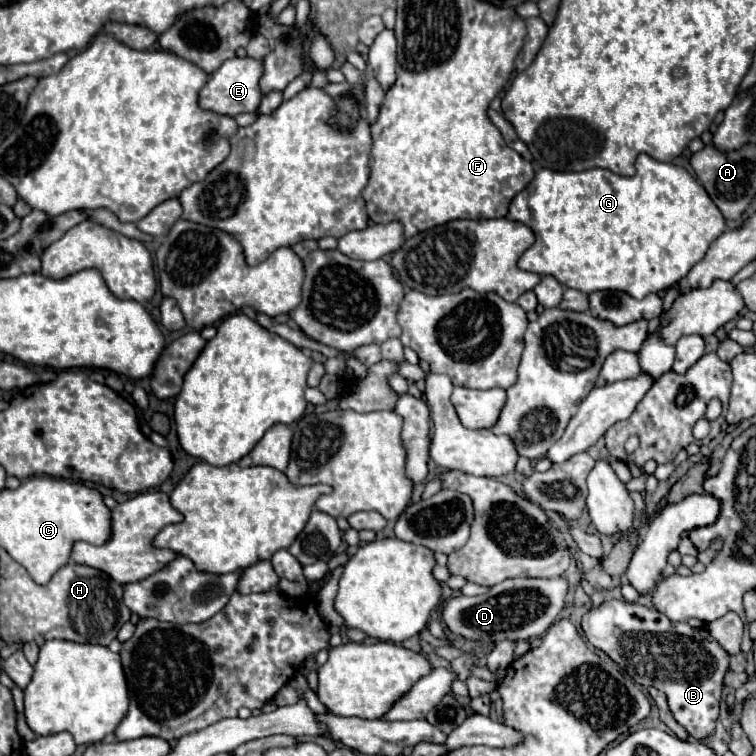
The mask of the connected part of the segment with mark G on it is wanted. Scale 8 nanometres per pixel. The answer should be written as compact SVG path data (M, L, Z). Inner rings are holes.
M639 154L637 162L635 162L635 168L637 168L637 172L633 176L619 176L619 174L615 174L611 170L603 170L603 168L593 168L593 170L583 170L583 172L555 172L555 170L547 170L547 168L539 170L535 174L533 182L513 198L513 202L509 206L509 214L507 214L509 220L517 220L517 222L527 224L537 236L531 250L527 250L521 256L519 268L527 270L527 272L535 272L535 274L551 274L561 284L565 284L569 288L575 288L575 290L581 290L585 294L591 294L595 290L621 290L621 292L631 294L633 298L645 298L647 294L657 294L657 292L663 292L663 290L669 290L669 288L677 286L677 282L681 278L685 278L687 272L703 258L709 244L727 230L725 218L723 218L721 210L715 206L715 202L709 198L705 188L683 166L657 162L649 154Z

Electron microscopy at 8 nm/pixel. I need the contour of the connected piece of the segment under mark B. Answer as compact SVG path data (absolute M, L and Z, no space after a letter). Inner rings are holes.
M609 600L583 616L587 640L615 660L637 684L655 686L667 696L671 716L695 740L707 740L715 732L723 678L729 670L729 654L705 628L673 622L655 608Z

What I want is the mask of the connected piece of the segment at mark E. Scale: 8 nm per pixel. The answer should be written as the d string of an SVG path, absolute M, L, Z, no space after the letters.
M231 58L227 60L215 74L211 74L209 82L199 94L199 104L203 110L211 110L217 114L237 116L243 112L255 112L263 94L259 88L259 80L263 76L263 60L257 58Z

